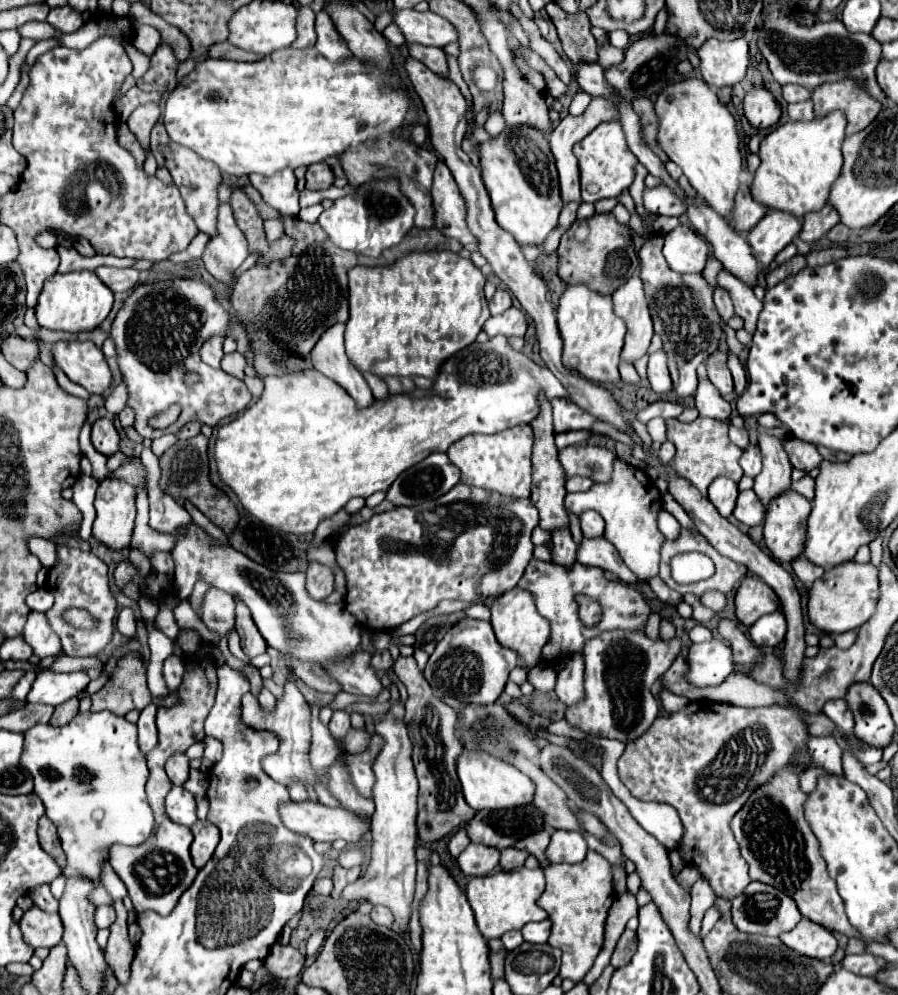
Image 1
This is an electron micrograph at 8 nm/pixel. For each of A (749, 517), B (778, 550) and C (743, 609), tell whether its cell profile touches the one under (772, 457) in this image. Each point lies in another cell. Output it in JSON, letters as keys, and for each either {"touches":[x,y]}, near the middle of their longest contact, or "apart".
{"A":{"touches":[759,499]},"B":{"touches":[777,497]},"C":"apart"}

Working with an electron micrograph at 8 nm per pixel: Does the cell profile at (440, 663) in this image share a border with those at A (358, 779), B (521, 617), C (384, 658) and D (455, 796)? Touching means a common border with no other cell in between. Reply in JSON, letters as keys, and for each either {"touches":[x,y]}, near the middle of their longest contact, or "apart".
{"A":"apart","B":{"touches":[502,644]},"C":"apart","D":{"touches":[430,685]}}

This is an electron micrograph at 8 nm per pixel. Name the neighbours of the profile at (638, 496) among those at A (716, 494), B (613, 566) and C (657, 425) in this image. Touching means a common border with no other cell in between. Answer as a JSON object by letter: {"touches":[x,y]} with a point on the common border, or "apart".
{"A":"apart","B":{"touches":[620,556]},"C":"apart"}

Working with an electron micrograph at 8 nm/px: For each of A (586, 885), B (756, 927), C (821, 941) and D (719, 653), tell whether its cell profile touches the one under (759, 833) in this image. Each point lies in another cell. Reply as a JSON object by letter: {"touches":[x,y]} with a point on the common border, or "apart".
{"A":"apart","B":{"touches":[783,892]},"C":{"touches":[817,923]},"D":"apart"}

